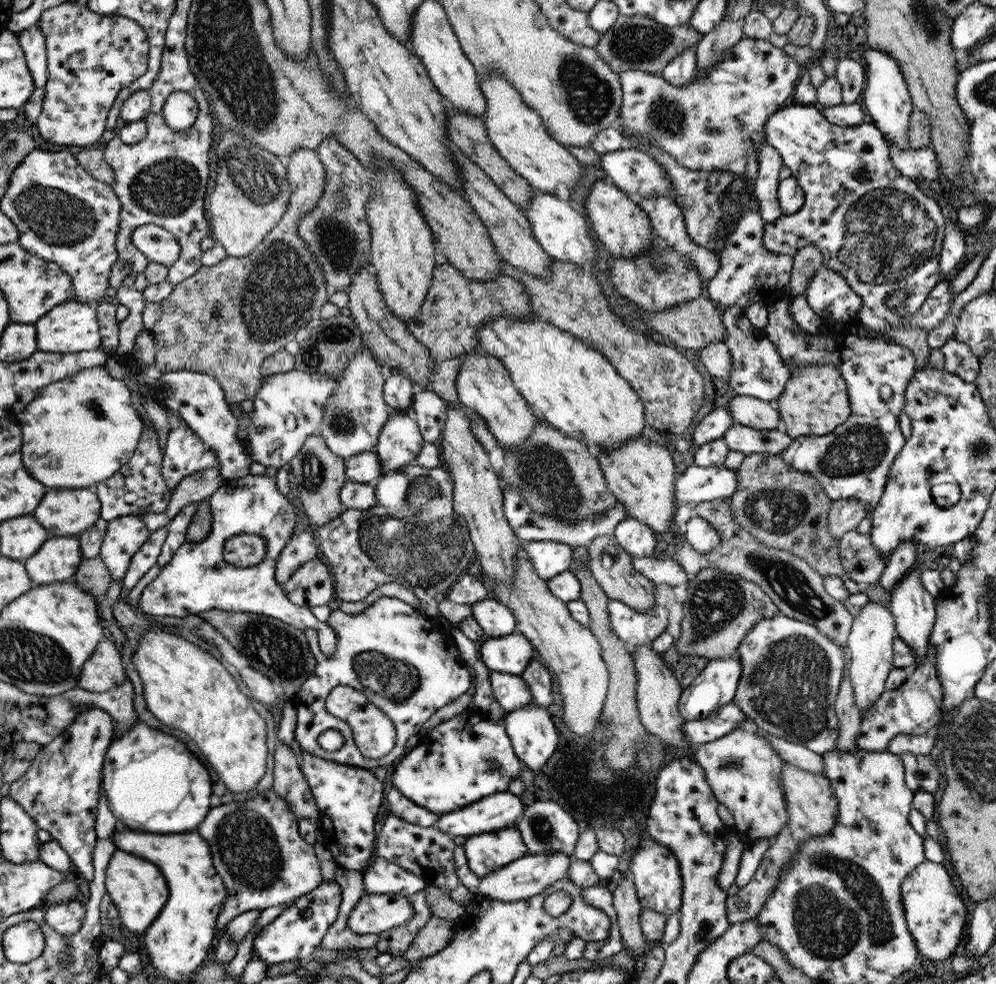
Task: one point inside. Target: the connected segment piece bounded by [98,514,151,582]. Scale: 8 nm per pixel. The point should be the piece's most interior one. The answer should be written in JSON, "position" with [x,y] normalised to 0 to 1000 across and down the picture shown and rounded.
{"position":[126,543]}

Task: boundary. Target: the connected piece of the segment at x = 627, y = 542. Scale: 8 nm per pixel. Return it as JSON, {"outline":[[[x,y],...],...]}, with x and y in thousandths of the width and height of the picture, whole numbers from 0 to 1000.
{"outline":[[[629,526],[618,534],[617,549],[635,567],[656,566],[659,559],[659,545],[653,535],[637,526]]]}

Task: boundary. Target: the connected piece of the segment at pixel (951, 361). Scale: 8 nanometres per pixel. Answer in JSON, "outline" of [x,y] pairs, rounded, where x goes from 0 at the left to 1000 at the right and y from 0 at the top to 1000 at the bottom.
{"outline":[[[957,342],[944,355],[949,362],[950,377],[964,382],[968,388],[980,388],[984,376],[983,364],[976,360],[976,356],[968,348],[962,348]]]}

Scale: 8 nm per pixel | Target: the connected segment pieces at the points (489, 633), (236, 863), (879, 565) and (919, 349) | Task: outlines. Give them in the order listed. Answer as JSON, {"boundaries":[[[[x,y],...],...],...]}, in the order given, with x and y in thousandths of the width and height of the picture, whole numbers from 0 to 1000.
{"boundaries":[[[[486,609],[474,616],[474,627],[486,639],[486,648],[502,648],[517,641],[517,626],[508,615],[498,609]]],[[[267,803],[249,813],[233,814],[213,821],[213,827],[209,827],[209,835],[201,839],[201,848],[205,848],[209,856],[213,856],[213,868],[215,868],[213,872],[215,872],[217,884],[224,891],[225,899],[230,907],[225,924],[220,930],[220,946],[241,932],[241,929],[291,920],[297,914],[320,902],[324,895],[323,878],[316,868],[316,860],[309,857],[301,848],[300,834],[299,829],[289,819],[289,815],[281,811],[275,803]]],[[[859,538],[844,545],[842,567],[849,586],[865,598],[883,591],[891,573],[877,557],[872,543],[865,543]]],[[[909,331],[905,335],[892,335],[889,341],[898,350],[910,352],[920,364],[920,376],[928,376],[933,368],[935,354],[930,350],[930,337],[922,331]]]]}

